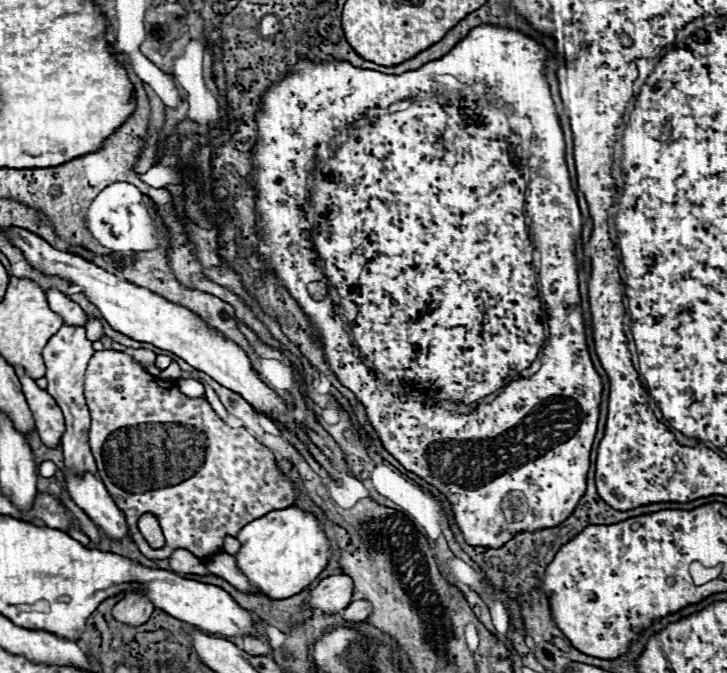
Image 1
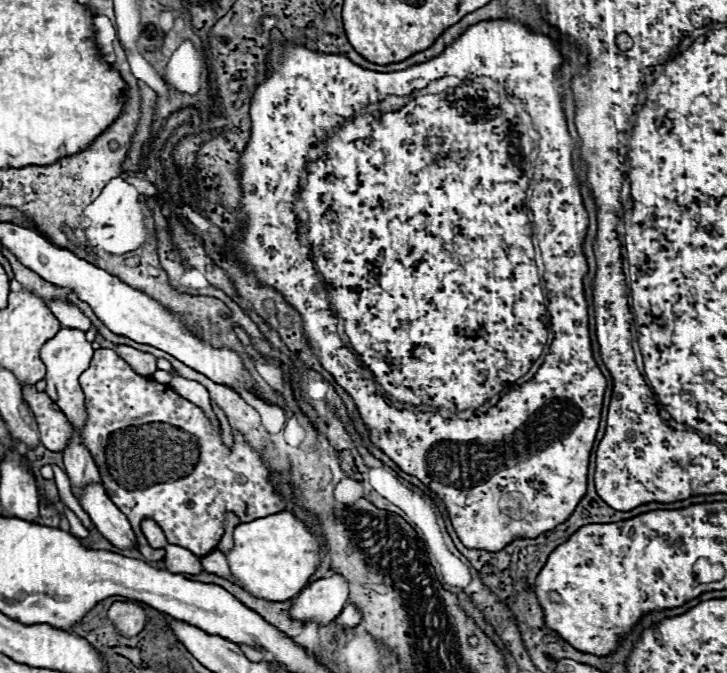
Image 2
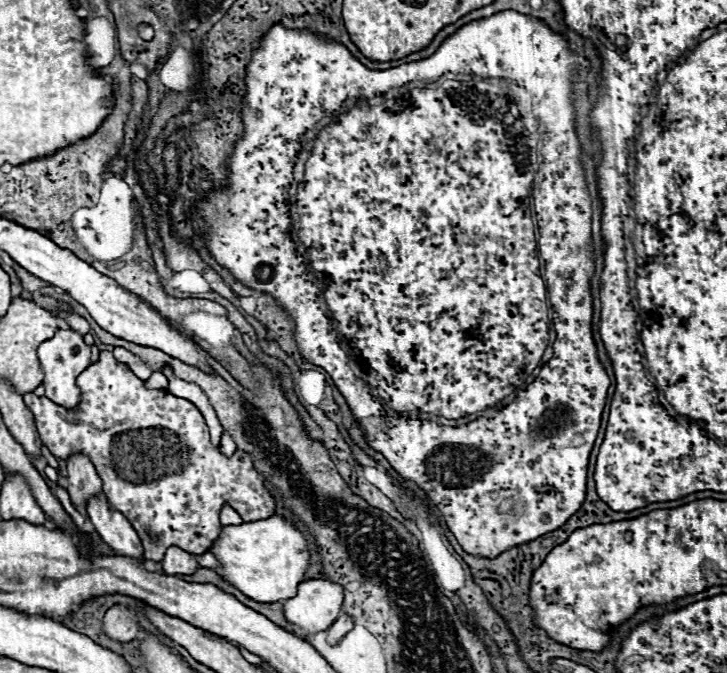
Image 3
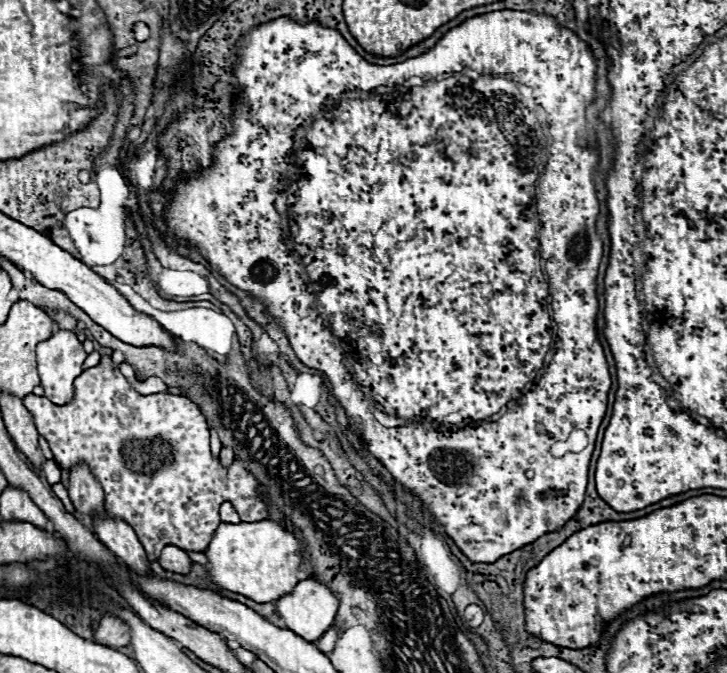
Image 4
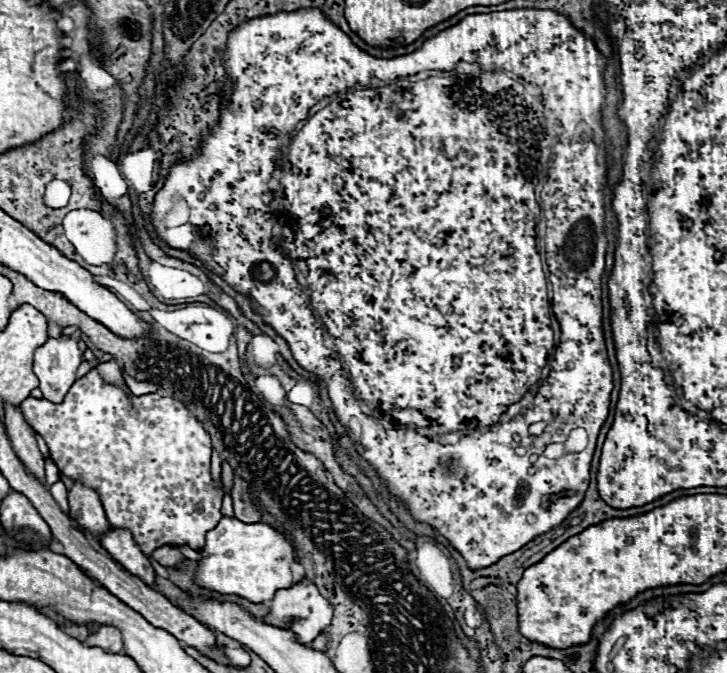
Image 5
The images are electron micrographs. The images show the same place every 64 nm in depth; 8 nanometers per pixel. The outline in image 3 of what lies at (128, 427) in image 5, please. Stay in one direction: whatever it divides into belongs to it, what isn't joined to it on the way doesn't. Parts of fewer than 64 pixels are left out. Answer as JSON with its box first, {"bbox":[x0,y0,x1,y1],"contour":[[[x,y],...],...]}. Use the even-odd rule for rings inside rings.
{"bbox":[24,352,274,562],"contour":[[[100,352],[98,362],[88,366],[78,376],[76,384],[82,394],[74,410],[62,408],[32,392],[24,394],[24,402],[36,418],[42,442],[56,458],[68,460],[72,454],[86,454],[90,458],[104,482],[110,508],[130,520],[142,540],[146,560],[160,562],[168,546],[178,546],[190,554],[208,552],[220,534],[218,514],[224,504],[230,504],[246,522],[264,520],[274,514],[274,498],[264,488],[264,478],[252,466],[252,458],[240,450],[236,450],[232,458],[222,456],[222,452],[210,444],[204,416],[190,400],[172,396],[166,390],[146,390],[144,382],[138,380],[126,364],[116,362],[112,352]]]}

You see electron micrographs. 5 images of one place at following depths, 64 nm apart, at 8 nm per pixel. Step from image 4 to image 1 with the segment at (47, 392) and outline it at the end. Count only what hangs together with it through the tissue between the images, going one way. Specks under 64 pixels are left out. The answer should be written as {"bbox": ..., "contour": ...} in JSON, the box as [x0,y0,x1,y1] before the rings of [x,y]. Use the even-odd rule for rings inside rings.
{"bbox":[44,326,96,476],"contour":[[[62,326],[44,346],[44,362],[46,362],[46,380],[48,380],[48,394],[58,402],[66,418],[66,432],[62,436],[64,448],[64,464],[74,474],[94,474],[96,476],[96,462],[88,446],[88,428],[90,428],[90,414],[84,402],[84,372],[94,354],[92,342],[86,338],[86,330],[80,326]]]}

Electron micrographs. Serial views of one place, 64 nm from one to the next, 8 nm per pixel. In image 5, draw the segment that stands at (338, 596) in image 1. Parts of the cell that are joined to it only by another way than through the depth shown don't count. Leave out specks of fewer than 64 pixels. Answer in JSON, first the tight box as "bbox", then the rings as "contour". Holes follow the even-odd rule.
{"bbox":[262,584,332,644],"contour":[[[294,584],[292,588],[278,590],[270,600],[270,612],[262,618],[262,622],[278,626],[282,630],[292,630],[296,642],[308,644],[312,642],[332,620],[332,604],[318,592],[314,584]]]}

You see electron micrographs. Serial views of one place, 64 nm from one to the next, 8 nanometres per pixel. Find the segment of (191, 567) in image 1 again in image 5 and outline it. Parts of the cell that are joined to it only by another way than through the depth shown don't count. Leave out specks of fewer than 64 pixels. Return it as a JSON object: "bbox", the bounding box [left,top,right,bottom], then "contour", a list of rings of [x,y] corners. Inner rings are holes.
{"bbox":[152,546,184,566],"contour":[[[162,546],[162,548],[154,550],[152,558],[158,560],[162,566],[176,566],[180,560],[184,560],[184,556],[174,546]]]}

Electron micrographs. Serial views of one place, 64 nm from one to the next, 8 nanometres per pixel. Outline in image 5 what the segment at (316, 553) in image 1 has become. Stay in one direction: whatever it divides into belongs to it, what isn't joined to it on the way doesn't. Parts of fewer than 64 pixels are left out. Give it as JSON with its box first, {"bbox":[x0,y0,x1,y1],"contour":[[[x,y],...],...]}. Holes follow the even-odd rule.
{"bbox":[194,516,296,604],"contour":[[[222,516],[218,526],[206,534],[206,546],[200,554],[202,558],[198,560],[194,582],[206,590],[234,594],[258,604],[272,600],[276,590],[290,588],[294,584],[290,574],[290,564],[296,558],[294,548],[268,524],[246,524],[238,518]]]}

